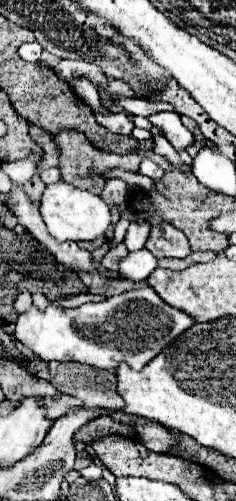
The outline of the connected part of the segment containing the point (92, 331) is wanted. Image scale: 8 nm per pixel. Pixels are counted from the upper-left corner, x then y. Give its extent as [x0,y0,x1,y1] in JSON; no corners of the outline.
[16,288,194,370]

